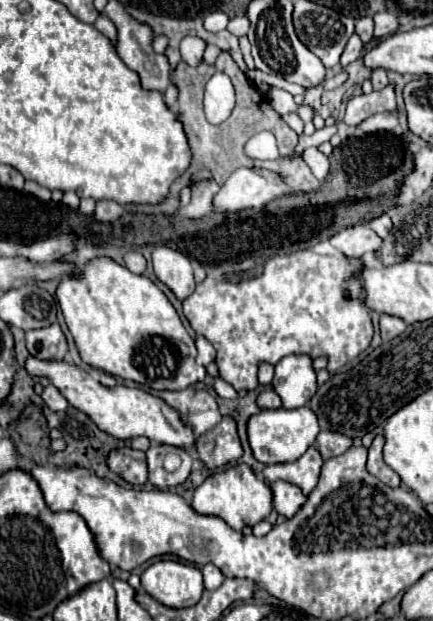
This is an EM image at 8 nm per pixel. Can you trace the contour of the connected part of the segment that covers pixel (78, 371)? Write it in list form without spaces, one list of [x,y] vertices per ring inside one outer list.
[[[29,355],[23,367],[31,377],[47,377],[51,385],[55,385],[63,393],[63,397],[69,401],[71,407],[87,413],[101,431],[117,439],[145,435],[151,439],[151,443],[165,443],[165,445],[177,445],[177,447],[187,447],[195,441],[193,429],[179,419],[179,413],[171,409],[163,399],[153,397],[143,389],[131,389],[125,385],[105,387],[81,367],[69,365],[65,361],[39,361],[37,357]]]

